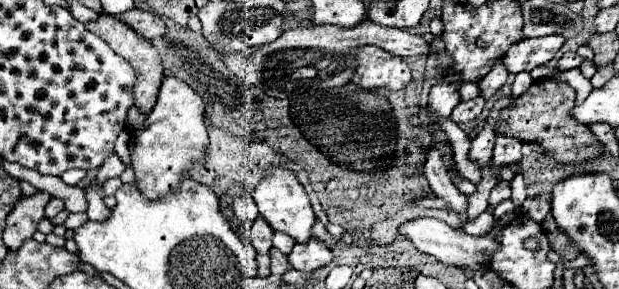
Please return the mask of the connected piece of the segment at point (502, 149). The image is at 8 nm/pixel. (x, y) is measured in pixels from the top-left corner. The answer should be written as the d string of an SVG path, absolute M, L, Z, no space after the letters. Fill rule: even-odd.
M497 134L495 150L493 150L493 162L495 166L507 166L521 160L521 146L523 142L517 138L505 138L503 134Z

